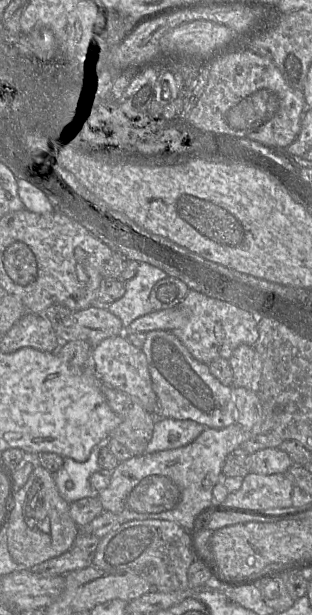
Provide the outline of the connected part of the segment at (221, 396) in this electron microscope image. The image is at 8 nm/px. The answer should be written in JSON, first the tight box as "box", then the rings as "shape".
{"box":[141,331,236,429],"shape":[[[172,331],[147,332],[141,349],[147,358],[153,390],[157,396],[156,418],[193,420],[214,429],[225,428],[236,423],[232,387],[223,385],[215,378],[208,365],[196,360]]]}

